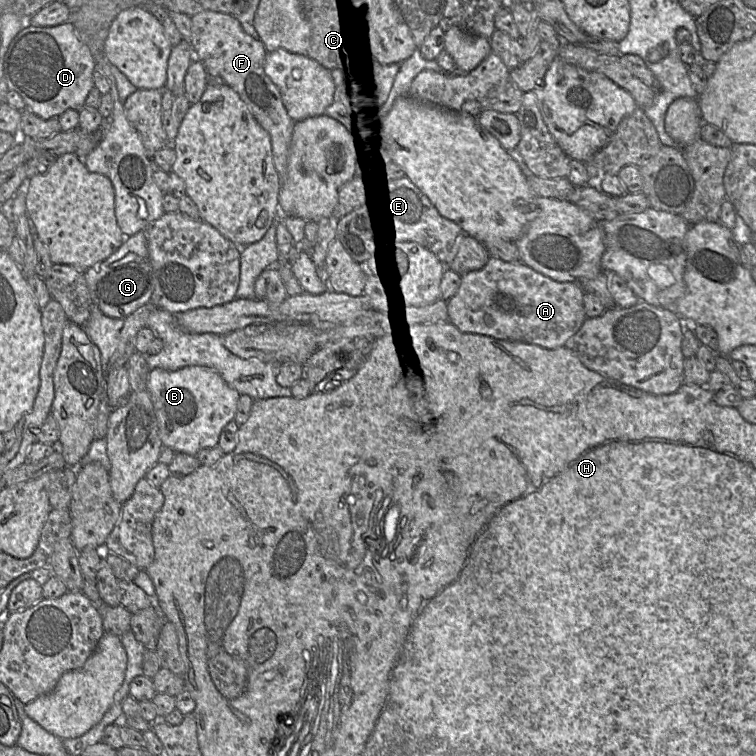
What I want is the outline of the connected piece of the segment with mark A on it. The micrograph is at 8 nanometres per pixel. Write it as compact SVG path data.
M490 257L489 261L482 269L468 272L465 275L461 275L461 277L462 277L461 283L458 291L452 298L447 300L446 302L448 307L448 318L449 318L448 321L454 324L462 332L491 336L499 340L536 344L548 349L555 349L562 346L568 346L571 337L574 336L579 331L584 321L587 319L583 306L583 297L585 292L580 284L574 282L555 281L535 271L534 269L522 263L521 261L504 262L498 258Z

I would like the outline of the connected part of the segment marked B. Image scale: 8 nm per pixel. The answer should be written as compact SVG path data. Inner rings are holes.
M206 366L176 371L150 369L146 390L154 406L162 445L194 457L201 449L218 446L222 429L234 419L240 397L217 371Z

